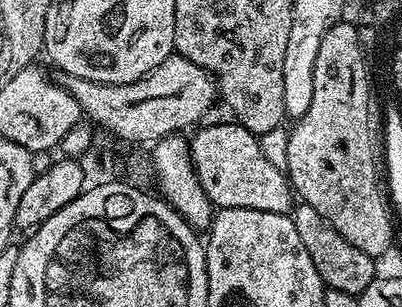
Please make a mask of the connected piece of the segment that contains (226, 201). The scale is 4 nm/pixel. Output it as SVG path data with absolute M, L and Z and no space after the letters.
M226 120L227 122L215 122L212 126L207 126L208 124L203 124L194 131L195 135L190 135L189 145L190 145L190 157L192 166L195 169L197 180L200 181L201 188L204 189L205 194L208 196L208 200L211 201L212 207L215 208L253 208L254 210L260 210L261 212L277 212L278 214L291 214L293 210L293 191L291 189L291 183L284 171L277 169L273 166L273 163L266 158L265 153L262 151L262 144L260 139L253 133L249 132L243 127L240 122L234 120Z

